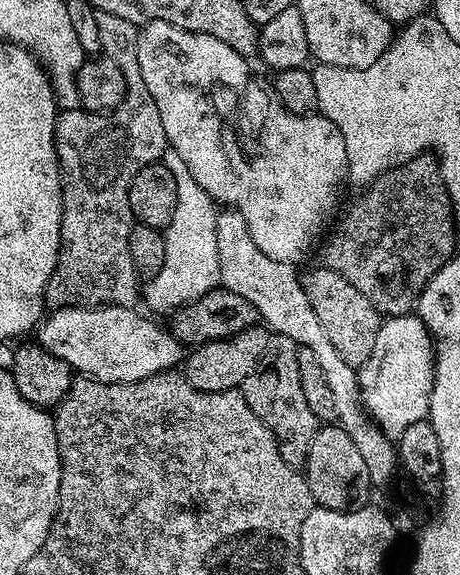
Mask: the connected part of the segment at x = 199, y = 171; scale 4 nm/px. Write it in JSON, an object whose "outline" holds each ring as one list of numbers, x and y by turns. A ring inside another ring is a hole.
{"outline":[[163,20,149,22,139,30,139,68,163,119,168,149,179,152,191,176,195,176,195,184,207,196,243,216,243,224,247,224,247,232,251,232,251,240,263,256,297,264,312,252,317,241,322,241,334,221,333,213,341,202,341,185,346,185,349,176,347,144,343,132,324,114,291,113,272,89,253,75,249,62,246,55,215,36,175,28,175,24]]}

